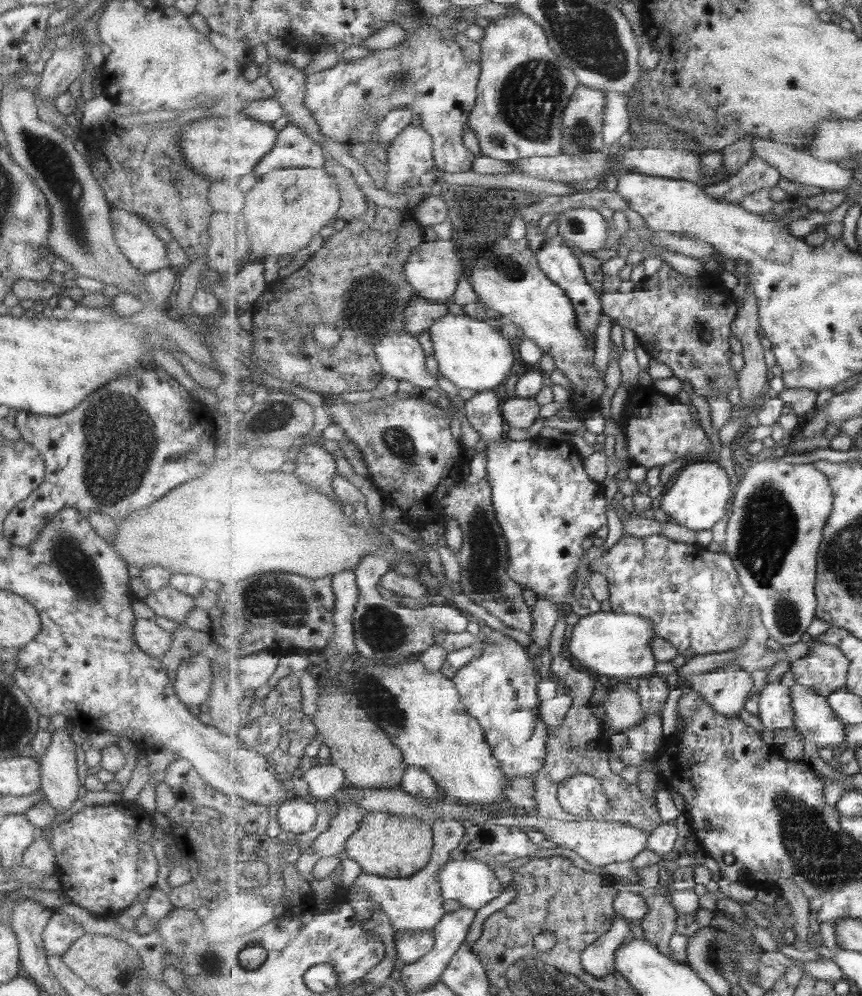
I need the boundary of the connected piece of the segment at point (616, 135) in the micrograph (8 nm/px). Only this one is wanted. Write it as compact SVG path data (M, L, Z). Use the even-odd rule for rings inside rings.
M619 92L607 93L607 105L604 116L604 141L608 149L614 149L625 132L629 132L631 115L627 98Z

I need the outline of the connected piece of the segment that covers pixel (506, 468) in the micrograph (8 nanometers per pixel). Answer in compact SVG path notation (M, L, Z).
M491 390L491 391L483 391L483 392L477 392L473 397L471 397L469 400L465 402L465 410L466 410L466 416L469 422L471 423L472 428L477 430L481 436L481 440L485 442L487 445L485 451L487 453L487 476L488 479L490 480L491 486L493 487L493 503L495 505L495 510L496 510L496 518L497 521L499 522L499 525L503 528L503 533L505 534L505 537L507 538L507 543L509 544L509 559L511 559L511 566L509 566L509 575L511 576L511 579L514 579L515 582L519 583L523 588L527 588L528 590L532 590L536 595L537 598L546 598L547 600L550 600L551 602L556 602L559 605L562 605L564 607L570 607L572 602L575 600L575 592L573 592L573 578L575 578L575 573L577 572L577 569L581 565L581 560L583 560L583 557L585 557L585 548L583 548L583 543L585 541L590 541L591 535L594 535L594 540L595 540L595 532L599 530L599 528L603 528L603 526L607 526L607 498L605 498L605 490L603 488L603 485L601 485L598 482L595 482L594 480L590 479L589 474L587 474L587 469L585 468L584 465L584 459L577 453L575 450L575 447L573 447L573 444L568 443L567 441L563 442L557 442L557 440L553 440L553 446L549 444L549 442L545 442L545 446L541 446L541 442L533 442L533 440L526 440L527 441L527 446L513 446L513 450L507 446L507 439L503 438L503 424L505 424L505 418L504 414L502 412L502 406L501 402L499 402L499 397L501 396L501 392L499 390Z

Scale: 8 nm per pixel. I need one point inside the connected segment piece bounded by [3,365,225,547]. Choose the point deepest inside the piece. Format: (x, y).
(130, 441)

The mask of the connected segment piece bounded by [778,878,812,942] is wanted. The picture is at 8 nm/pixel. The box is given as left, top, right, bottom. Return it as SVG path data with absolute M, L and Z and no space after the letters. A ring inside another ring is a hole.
M792 878L779 879L779 890L786 898L793 914L795 914L795 930L792 934L800 941L809 942L808 934L810 930L810 900L807 895L793 882Z

